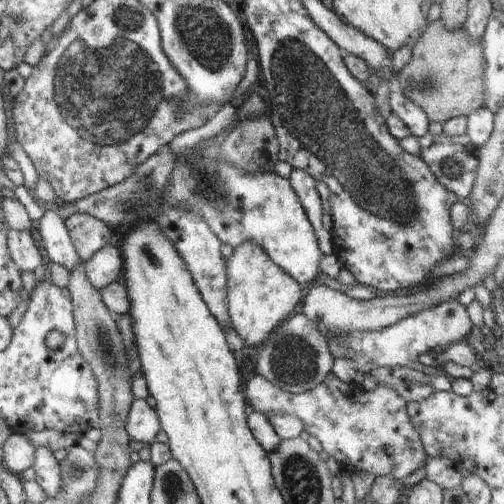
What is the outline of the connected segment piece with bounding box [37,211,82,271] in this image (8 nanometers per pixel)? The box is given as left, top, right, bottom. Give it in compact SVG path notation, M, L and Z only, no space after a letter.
M46 211L37 226L50 260L73 271L82 260L59 213Z

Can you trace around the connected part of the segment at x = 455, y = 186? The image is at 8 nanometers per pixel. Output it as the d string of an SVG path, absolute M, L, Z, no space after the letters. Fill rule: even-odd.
M428 132L418 139L420 147L419 157L432 171L436 180L443 184L450 192L453 192L458 199L468 198L474 186L479 163L479 158L477 157L477 150L479 148L474 146L470 137L467 134L451 137L444 132L435 136Z

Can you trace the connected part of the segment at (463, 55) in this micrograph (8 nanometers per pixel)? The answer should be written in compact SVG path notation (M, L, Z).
M438 18L427 26L422 36L413 44L410 62L397 72L396 85L405 97L415 102L426 113L429 122L444 124L454 117L467 117L474 109L483 106L484 67L483 40L473 39L464 27L447 29L444 21Z

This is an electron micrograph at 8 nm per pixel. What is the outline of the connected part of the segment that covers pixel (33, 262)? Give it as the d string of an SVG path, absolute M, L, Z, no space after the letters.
M9 228L7 232L7 245L9 255L20 271L28 270L32 272L43 264L36 244L32 241L30 230L19 231Z

